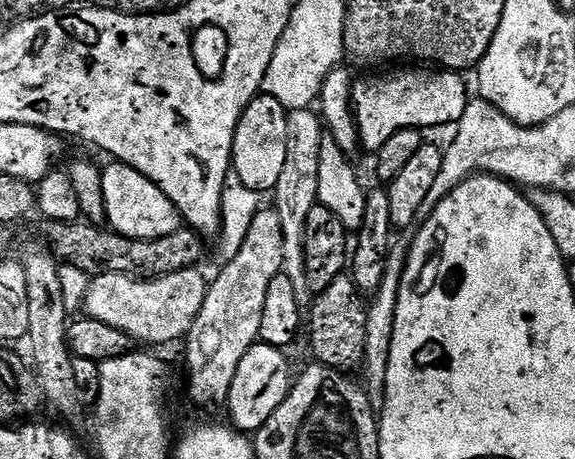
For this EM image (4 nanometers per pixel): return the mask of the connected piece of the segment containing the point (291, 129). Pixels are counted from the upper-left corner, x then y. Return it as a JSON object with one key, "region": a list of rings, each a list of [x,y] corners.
{"region":[[[313,109],[291,110],[288,113],[288,156],[284,156],[284,168],[280,180],[272,191],[272,207],[279,214],[284,236],[284,258],[281,273],[292,280],[296,288],[296,300],[309,307],[312,301],[310,285],[306,279],[306,257],[304,256],[304,228],[308,224],[308,212],[319,205],[318,181],[320,180],[320,144],[324,137],[324,122]]]}

